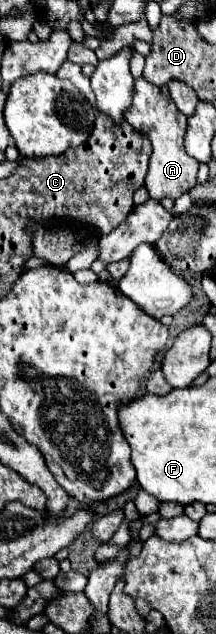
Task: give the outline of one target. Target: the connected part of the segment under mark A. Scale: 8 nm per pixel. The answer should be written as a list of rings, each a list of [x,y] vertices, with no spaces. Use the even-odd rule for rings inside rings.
[[[137,78],[133,88],[133,104],[125,110],[125,120],[137,132],[145,134],[153,144],[153,154],[149,160],[149,172],[145,180],[151,198],[161,200],[167,196],[175,200],[197,184],[195,178],[199,162],[195,162],[195,158],[191,158],[183,146],[183,138],[187,132],[187,118],[179,114],[177,106],[171,102],[169,96],[165,96],[157,86],[151,86],[145,78]]]

